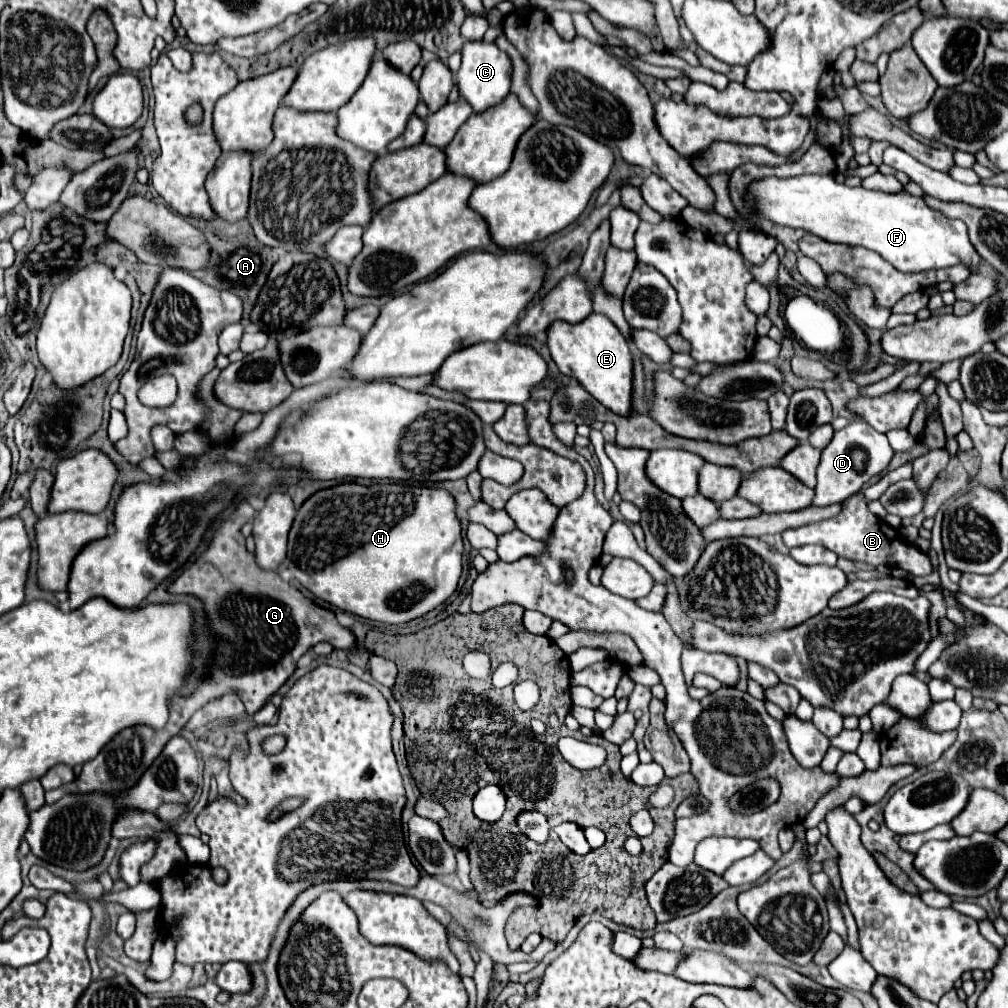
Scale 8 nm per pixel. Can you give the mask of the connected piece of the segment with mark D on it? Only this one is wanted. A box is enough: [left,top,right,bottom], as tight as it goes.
[813,422,893,506]

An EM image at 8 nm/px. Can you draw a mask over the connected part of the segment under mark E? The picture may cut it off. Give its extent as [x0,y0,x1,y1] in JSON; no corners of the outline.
[547,312,631,416]

